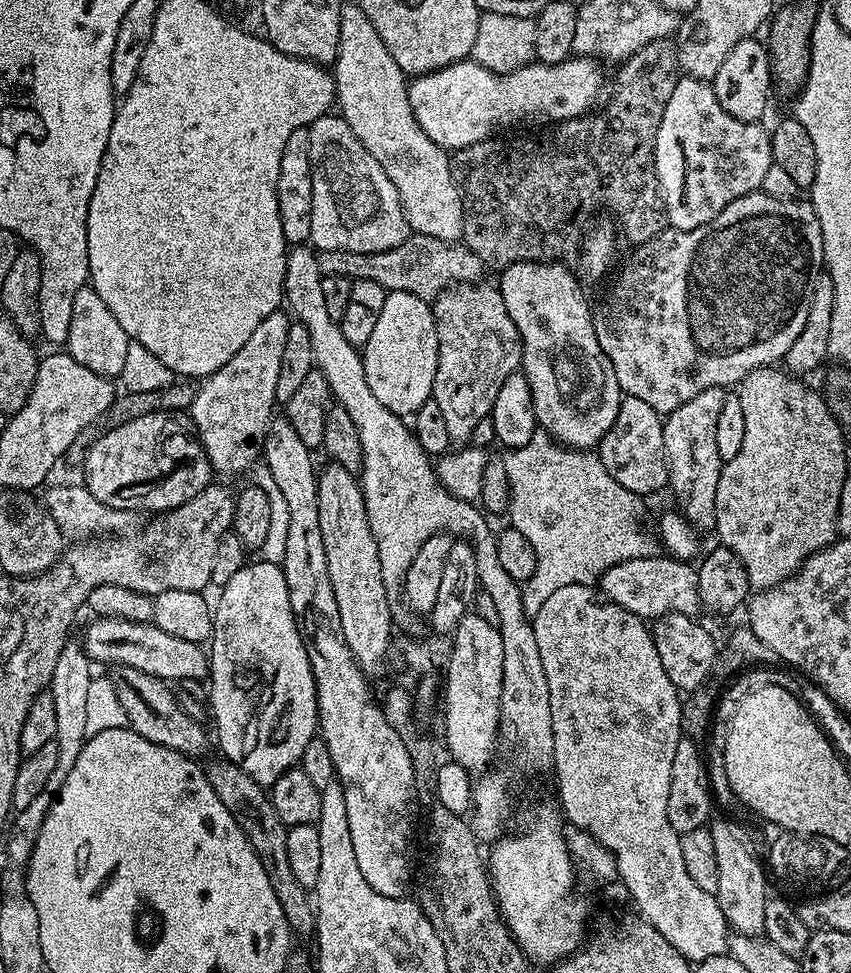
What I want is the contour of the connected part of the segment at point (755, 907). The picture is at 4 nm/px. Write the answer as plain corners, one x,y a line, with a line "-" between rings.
713,819
710,824
710,831
714,838
714,859
718,862
718,890
714,893
716,901
733,933
742,936
764,936
766,902
770,899
768,880
764,877
764,868
760,865
759,858
752,853
751,846
743,840
744,832
732,821
735,819
724,819
728,820

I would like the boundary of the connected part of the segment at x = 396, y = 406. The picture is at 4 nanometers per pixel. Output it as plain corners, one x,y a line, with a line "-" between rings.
389,292
386,303
382,305
378,323
370,334
370,342
363,346
362,355
366,382
374,393
374,398
378,398
378,402
382,402
382,406
386,406
386,410
390,410
395,416
411,417
426,401
432,399
434,374
438,370
438,330
432,304
414,294

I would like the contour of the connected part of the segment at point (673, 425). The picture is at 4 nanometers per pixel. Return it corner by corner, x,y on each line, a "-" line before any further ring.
722,388
702,390
690,398
690,402
682,402
673,412
663,417
664,421
664,453
668,459
668,488
676,495
675,507
681,516
685,516
692,527
697,530
715,529
716,507
714,506
714,494
718,494
718,478
720,477
720,465
722,463
718,454
717,440
714,439
714,429
718,426
718,413
722,410
726,392

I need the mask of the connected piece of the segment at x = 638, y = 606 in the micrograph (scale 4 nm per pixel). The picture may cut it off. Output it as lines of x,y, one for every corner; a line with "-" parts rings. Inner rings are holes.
667,554
658,557
634,558
632,561
624,561
620,565
614,565
602,573
598,581
598,588
603,599
607,600
608,603
617,604
626,610
630,610
630,614
639,616
645,622
654,622
660,616
674,614
675,612
695,617
696,611
701,611
702,608
700,591
698,590
697,569
691,563
677,560

